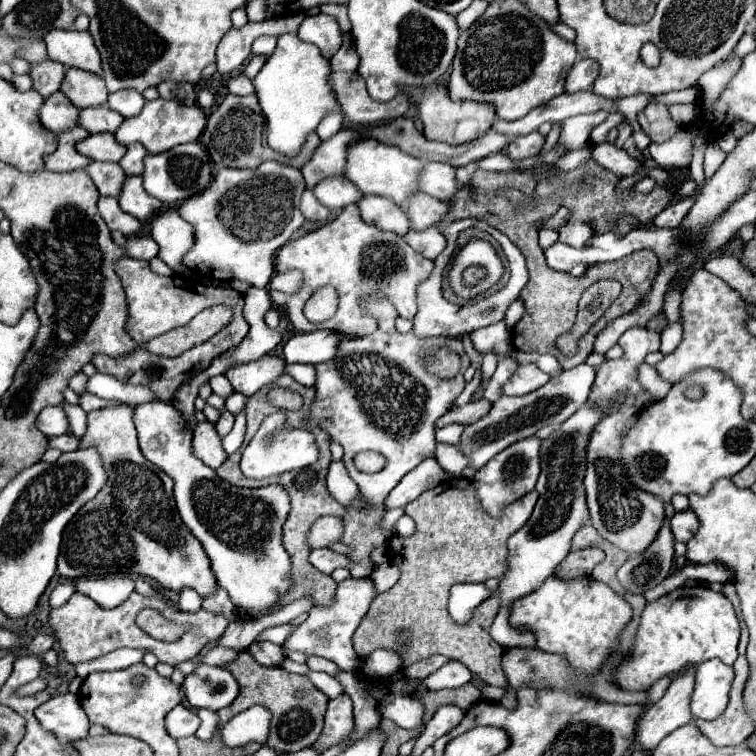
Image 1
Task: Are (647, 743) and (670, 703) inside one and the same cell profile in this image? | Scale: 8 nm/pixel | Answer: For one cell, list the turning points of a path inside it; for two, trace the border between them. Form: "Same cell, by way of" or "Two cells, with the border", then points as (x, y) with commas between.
Same cell, by way of (649, 731)

